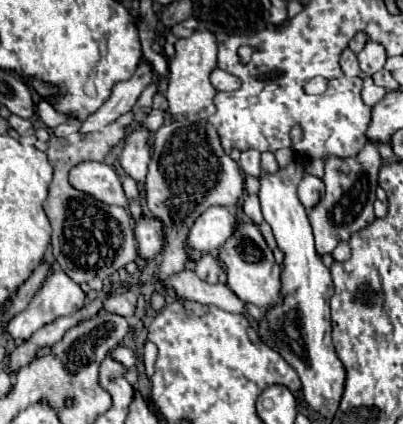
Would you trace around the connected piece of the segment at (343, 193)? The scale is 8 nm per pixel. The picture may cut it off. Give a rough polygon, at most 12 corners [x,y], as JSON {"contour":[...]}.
{"contour":[[373,142],[325,160],[309,210],[317,254],[375,220],[381,156]]}

